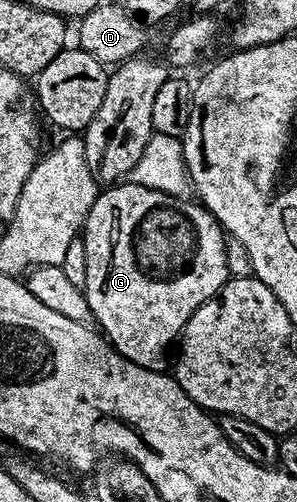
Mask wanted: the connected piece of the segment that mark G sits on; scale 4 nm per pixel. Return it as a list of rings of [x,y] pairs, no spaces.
[[[125,180],[102,189],[85,218],[87,276],[83,291],[92,321],[124,358],[148,370],[166,369],[169,345],[180,339],[189,317],[207,300],[216,298],[231,277],[225,251],[226,231],[204,206],[187,199]]]

